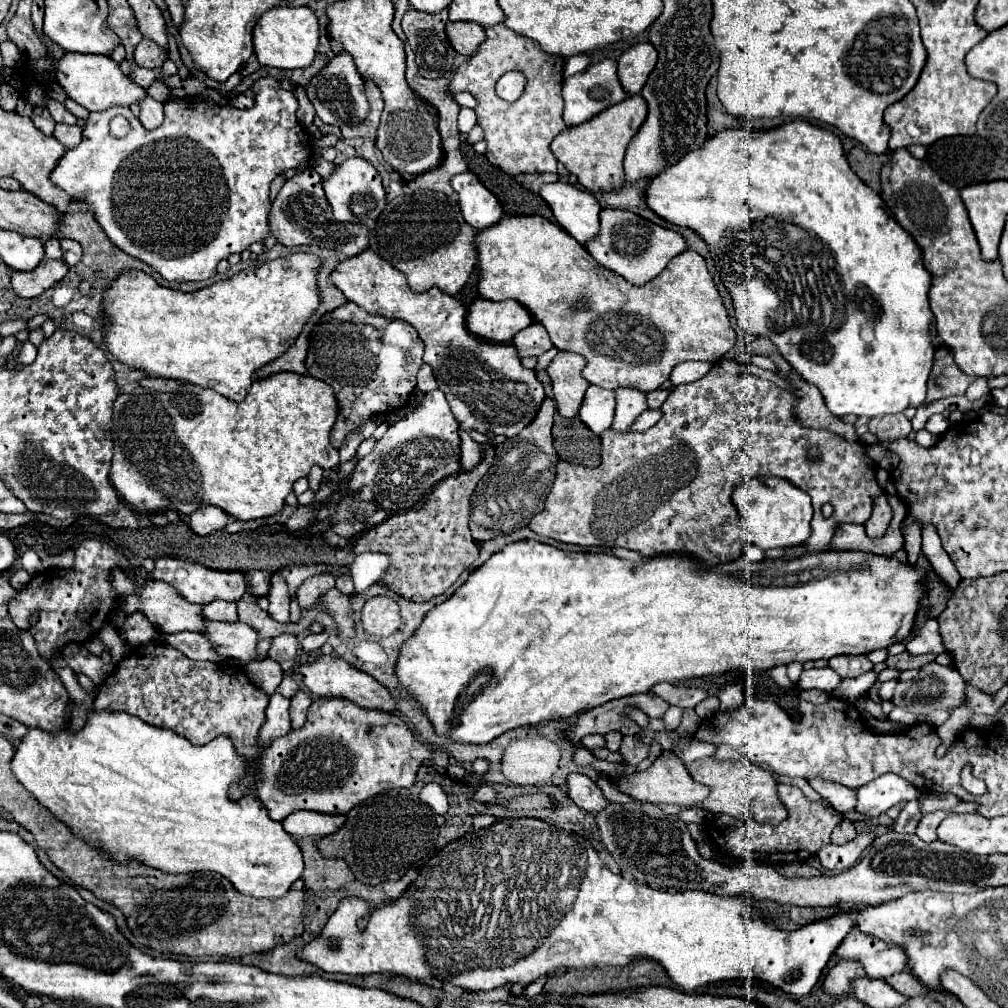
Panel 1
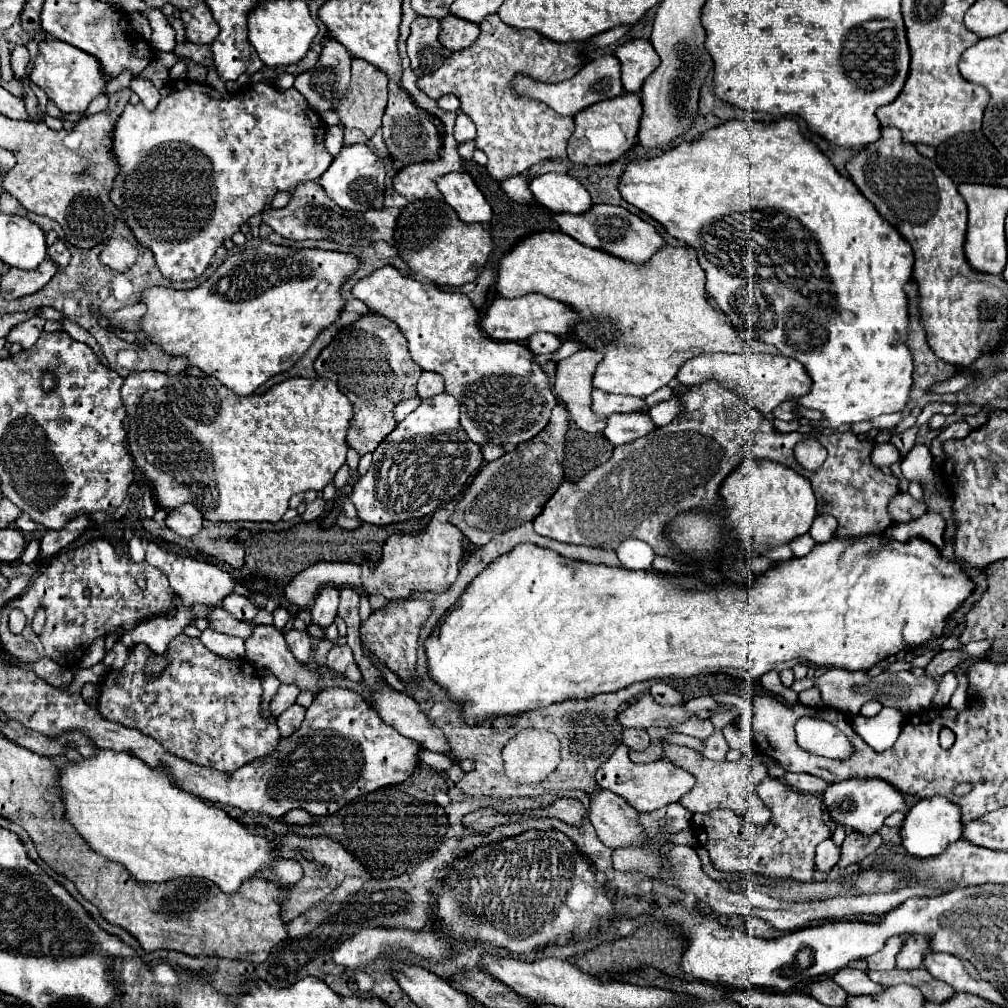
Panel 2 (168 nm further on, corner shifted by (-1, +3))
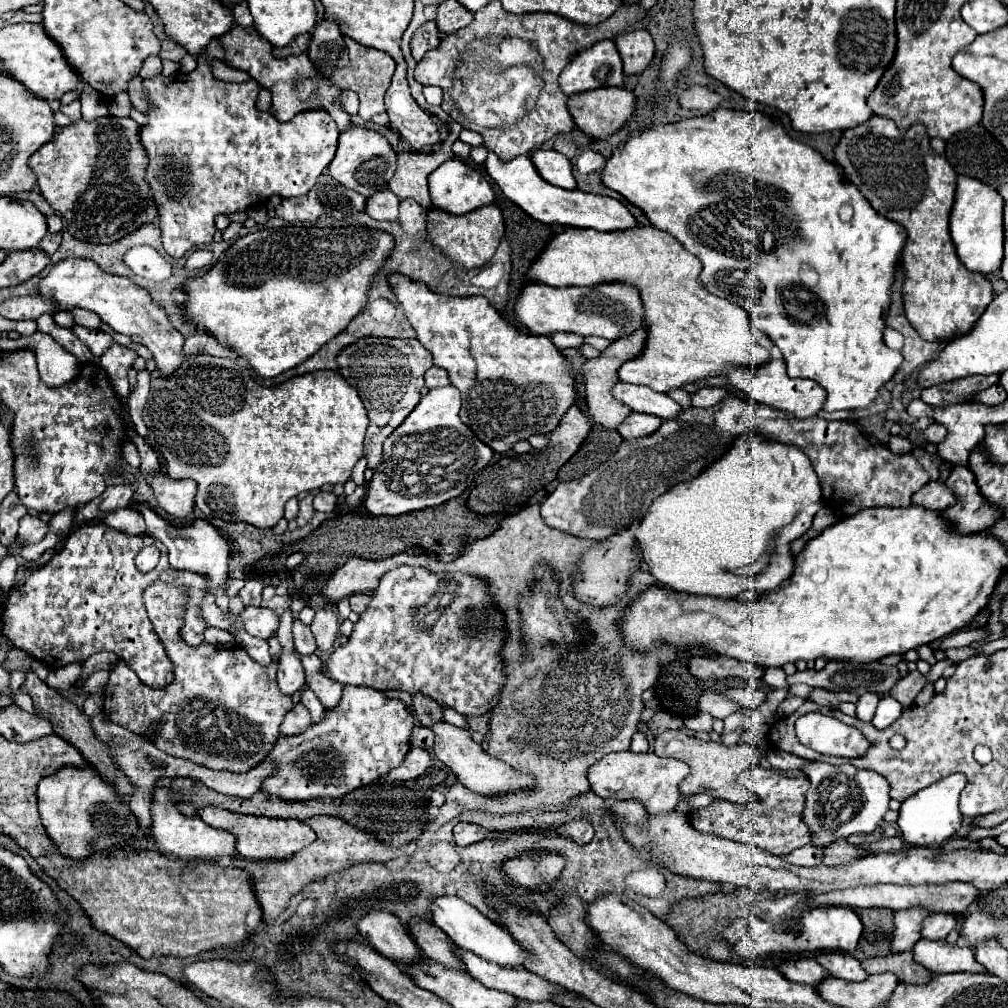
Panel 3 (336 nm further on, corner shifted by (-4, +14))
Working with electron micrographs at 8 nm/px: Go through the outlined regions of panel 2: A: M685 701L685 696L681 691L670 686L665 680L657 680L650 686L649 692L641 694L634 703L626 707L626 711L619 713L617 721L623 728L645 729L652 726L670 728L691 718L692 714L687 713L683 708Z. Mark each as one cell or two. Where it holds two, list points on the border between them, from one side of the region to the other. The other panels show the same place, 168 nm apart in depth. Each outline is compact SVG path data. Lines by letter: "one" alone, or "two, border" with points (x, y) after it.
A: two, border (649, 692), (661, 704), (682, 706)

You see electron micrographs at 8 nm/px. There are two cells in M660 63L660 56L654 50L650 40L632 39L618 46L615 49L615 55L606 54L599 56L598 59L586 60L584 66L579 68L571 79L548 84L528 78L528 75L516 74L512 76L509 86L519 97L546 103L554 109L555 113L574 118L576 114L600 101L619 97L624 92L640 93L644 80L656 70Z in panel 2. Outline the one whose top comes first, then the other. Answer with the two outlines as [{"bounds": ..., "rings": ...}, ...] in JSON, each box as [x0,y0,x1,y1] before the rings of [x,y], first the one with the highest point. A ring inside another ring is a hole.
[{"bounds":[615,39,661,93],"rings":[[[632,39],[615,49],[621,63],[621,82],[625,92],[640,93],[644,80],[661,63],[660,56],[647,39]]]},{"bounds":[509,54,625,118],"rings":[[[606,54],[602,57],[599,56],[598,59],[586,60],[584,66],[579,68],[571,79],[566,79],[560,83],[542,83],[528,78],[528,75],[516,74],[516,76],[512,76],[509,86],[519,97],[546,103],[554,109],[555,113],[573,118],[584,109],[590,108],[590,105],[619,97],[625,92],[621,82],[621,63],[614,54]]]}]

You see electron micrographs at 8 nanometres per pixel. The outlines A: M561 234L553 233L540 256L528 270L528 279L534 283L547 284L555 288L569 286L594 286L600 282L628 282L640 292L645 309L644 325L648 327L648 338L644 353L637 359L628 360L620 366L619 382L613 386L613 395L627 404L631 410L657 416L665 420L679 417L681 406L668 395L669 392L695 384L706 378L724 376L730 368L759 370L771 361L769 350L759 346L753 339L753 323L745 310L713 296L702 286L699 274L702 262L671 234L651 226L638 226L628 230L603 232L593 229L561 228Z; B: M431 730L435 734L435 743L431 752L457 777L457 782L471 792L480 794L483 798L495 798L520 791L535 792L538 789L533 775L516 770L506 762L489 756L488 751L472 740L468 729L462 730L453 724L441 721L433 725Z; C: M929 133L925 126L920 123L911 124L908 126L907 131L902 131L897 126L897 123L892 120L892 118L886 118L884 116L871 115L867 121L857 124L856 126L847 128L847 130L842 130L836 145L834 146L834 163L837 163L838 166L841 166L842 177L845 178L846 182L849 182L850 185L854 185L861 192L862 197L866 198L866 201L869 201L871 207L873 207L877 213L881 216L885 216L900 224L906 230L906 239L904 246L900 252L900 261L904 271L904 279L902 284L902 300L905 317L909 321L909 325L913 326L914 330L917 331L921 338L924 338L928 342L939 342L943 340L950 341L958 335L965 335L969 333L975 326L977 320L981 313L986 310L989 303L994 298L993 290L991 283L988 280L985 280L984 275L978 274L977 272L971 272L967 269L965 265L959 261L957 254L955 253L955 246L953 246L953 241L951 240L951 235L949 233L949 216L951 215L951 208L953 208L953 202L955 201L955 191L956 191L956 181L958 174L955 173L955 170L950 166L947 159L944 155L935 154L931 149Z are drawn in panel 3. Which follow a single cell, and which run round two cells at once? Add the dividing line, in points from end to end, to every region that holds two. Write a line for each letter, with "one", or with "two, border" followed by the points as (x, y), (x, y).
A: two, border (620, 381), (645, 385), (658, 392), (667, 394)
B: one
C: one

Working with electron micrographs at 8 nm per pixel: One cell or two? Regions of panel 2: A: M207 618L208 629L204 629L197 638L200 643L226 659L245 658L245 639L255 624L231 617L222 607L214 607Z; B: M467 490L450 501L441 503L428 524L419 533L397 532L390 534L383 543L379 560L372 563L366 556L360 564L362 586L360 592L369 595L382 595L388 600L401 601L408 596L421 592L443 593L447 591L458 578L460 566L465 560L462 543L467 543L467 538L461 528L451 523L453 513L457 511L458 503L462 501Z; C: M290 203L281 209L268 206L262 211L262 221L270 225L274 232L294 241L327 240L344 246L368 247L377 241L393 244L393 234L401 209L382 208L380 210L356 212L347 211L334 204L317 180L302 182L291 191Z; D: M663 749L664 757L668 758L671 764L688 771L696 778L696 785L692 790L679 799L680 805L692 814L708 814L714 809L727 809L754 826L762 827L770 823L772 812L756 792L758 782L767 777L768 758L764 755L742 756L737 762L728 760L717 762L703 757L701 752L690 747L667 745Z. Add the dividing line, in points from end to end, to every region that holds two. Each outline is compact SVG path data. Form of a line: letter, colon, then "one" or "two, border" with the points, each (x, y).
A: two, border (208, 628), (240, 637), (244, 640)
B: one
C: one
D: one

